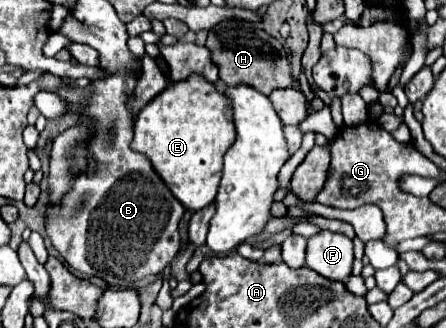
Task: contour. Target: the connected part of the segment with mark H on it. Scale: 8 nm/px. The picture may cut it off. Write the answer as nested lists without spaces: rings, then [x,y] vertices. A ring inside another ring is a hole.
[[[225,20],[225,24],[217,24],[217,28],[209,32],[207,48],[211,50],[213,62],[219,68],[219,78],[225,86],[247,84],[269,96],[273,90],[291,88],[293,84],[291,64],[287,56],[283,56],[283,44],[255,24],[245,24],[241,20]]]

